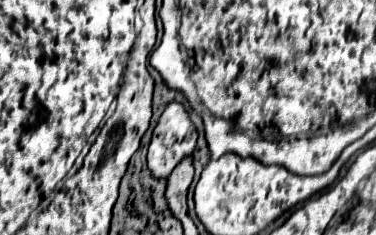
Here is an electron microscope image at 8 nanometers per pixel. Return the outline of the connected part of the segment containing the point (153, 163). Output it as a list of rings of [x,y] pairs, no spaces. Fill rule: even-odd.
[[[170,102],[162,112],[148,148],[148,166],[156,178],[168,178],[174,166],[196,148],[198,132],[180,102]]]

